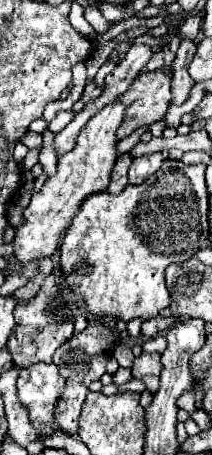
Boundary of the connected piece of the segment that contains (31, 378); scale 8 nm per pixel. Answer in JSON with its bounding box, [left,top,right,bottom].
[16,363,66,439]

